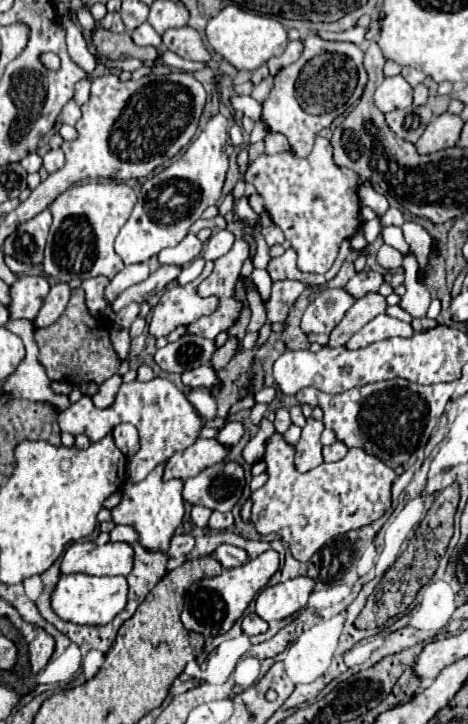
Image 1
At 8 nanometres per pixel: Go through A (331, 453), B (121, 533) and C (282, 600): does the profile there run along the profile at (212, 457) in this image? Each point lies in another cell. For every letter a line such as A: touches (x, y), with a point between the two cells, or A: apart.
A: apart
B: apart
C: apart

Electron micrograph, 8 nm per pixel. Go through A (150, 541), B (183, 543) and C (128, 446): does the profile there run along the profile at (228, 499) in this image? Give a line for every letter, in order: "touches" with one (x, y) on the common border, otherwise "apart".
A: touches (182, 491)
B: apart
C: apart

